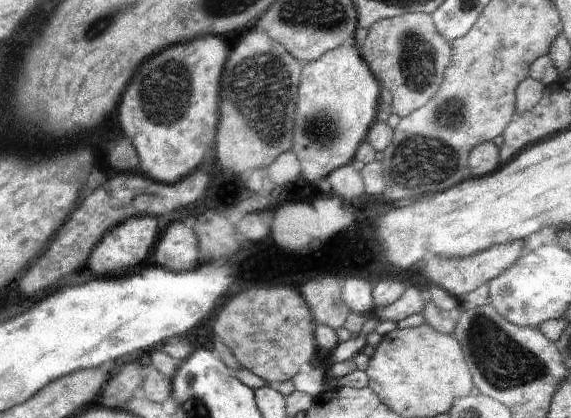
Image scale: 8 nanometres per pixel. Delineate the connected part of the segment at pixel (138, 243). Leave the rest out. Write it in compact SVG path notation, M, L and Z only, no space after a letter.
M134 217L126 219L120 226L114 227L97 246L93 247L88 267L96 277L119 277L144 265L156 245L158 239L158 223L152 217Z

